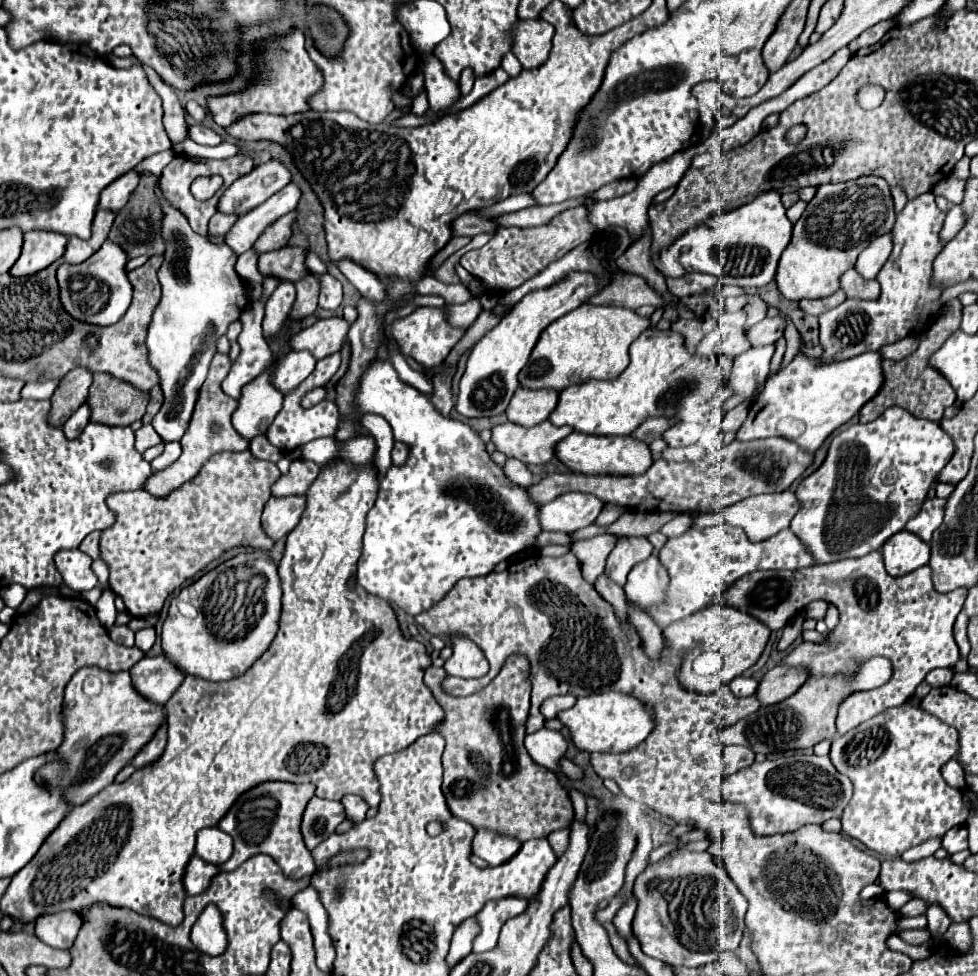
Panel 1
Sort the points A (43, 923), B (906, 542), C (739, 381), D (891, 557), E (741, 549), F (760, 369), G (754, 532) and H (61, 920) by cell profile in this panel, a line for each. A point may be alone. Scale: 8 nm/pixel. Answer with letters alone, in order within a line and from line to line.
A H
B D
C F
E
G

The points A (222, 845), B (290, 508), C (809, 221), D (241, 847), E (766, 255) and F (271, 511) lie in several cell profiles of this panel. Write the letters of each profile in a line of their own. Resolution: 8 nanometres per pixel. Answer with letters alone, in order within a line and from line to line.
A
B F
C
D
E

